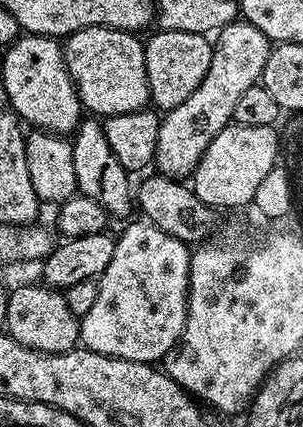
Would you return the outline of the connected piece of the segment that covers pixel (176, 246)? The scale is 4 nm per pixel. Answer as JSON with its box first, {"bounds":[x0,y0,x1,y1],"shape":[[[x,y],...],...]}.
{"bounds":[80,219,192,365],"shape":[[[139,219],[128,222],[133,224],[126,225],[124,233],[116,236],[114,258],[110,258],[110,266],[106,266],[98,278],[98,299],[94,301],[90,314],[80,321],[80,344],[103,356],[155,365],[180,343],[180,335],[186,326],[192,252],[183,240],[166,234],[166,230],[148,223],[147,219]]]}

